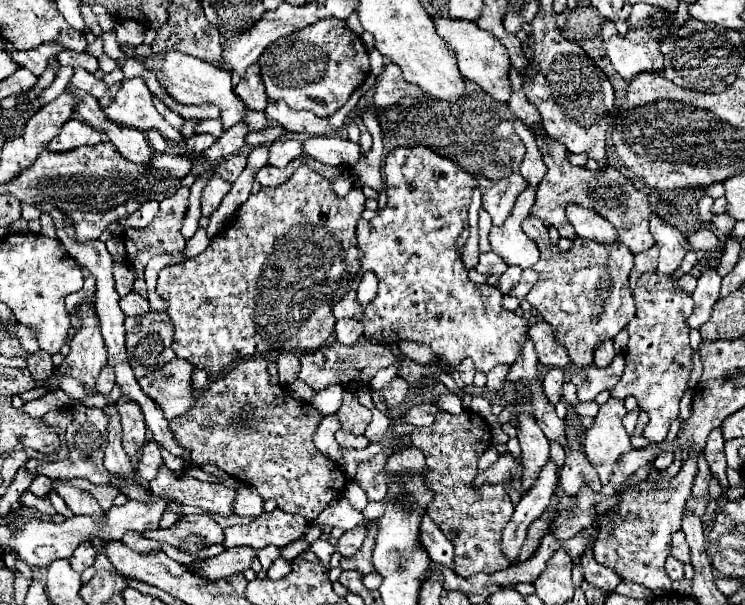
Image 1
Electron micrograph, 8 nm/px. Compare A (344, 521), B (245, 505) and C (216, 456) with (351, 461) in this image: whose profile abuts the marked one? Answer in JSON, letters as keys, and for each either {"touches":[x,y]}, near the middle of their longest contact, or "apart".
{"A":"apart","B":"apart","C":{"touches":[344,473]}}

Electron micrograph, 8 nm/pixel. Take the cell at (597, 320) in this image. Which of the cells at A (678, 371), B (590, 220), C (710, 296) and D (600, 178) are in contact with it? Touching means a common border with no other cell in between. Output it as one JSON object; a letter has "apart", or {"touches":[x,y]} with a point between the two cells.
{"A":{"touches":[632,296]},"B":{"touches":[596,241]},"C":"apart","D":{"touches":[539,221]}}

